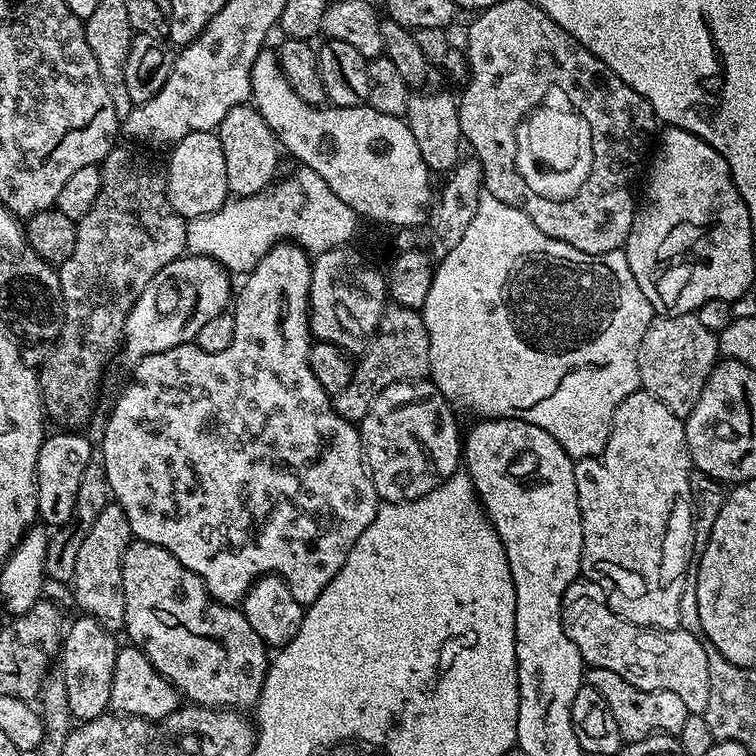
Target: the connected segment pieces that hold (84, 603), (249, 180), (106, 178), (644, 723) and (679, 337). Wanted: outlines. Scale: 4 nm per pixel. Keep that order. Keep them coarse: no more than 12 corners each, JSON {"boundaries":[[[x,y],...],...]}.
{"boundaries":[[[109,502],[82,538],[70,582],[79,611],[124,626],[122,558],[133,539]],[[234,106],[218,129],[233,197],[263,192],[282,157],[266,118]],[[114,146],[59,265],[64,319],[38,368],[76,430],[186,221],[147,151]],[[589,667],[624,742],[678,734],[690,715],[670,690],[638,690]],[[694,314],[653,319],[640,388],[687,418],[718,362]]]}

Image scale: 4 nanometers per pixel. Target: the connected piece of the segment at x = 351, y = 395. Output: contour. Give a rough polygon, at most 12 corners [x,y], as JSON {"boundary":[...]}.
{"boundary":[[389,303],[339,416],[360,422],[388,386],[429,375],[430,338],[417,309]]}

